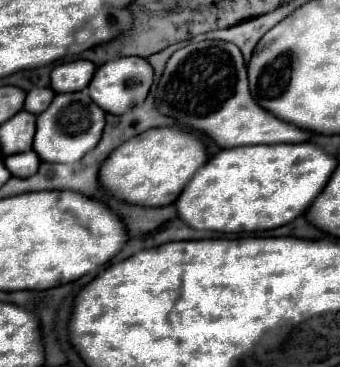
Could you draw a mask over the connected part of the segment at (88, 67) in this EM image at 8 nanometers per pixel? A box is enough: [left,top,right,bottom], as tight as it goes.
[51,60,95,92]

